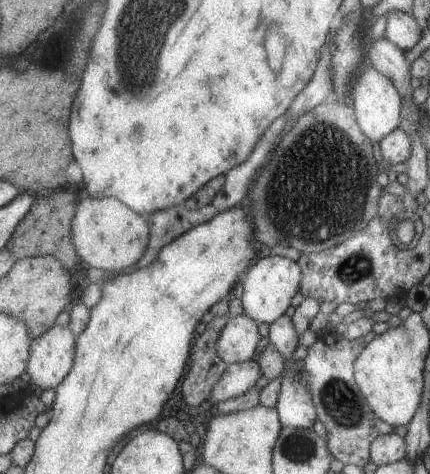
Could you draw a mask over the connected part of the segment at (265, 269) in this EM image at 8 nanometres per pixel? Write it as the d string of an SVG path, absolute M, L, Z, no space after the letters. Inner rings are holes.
M268 256L258 259L246 273L241 298L243 309L248 317L264 323L274 323L290 307L294 295L300 289L302 273L298 262L283 256Z

